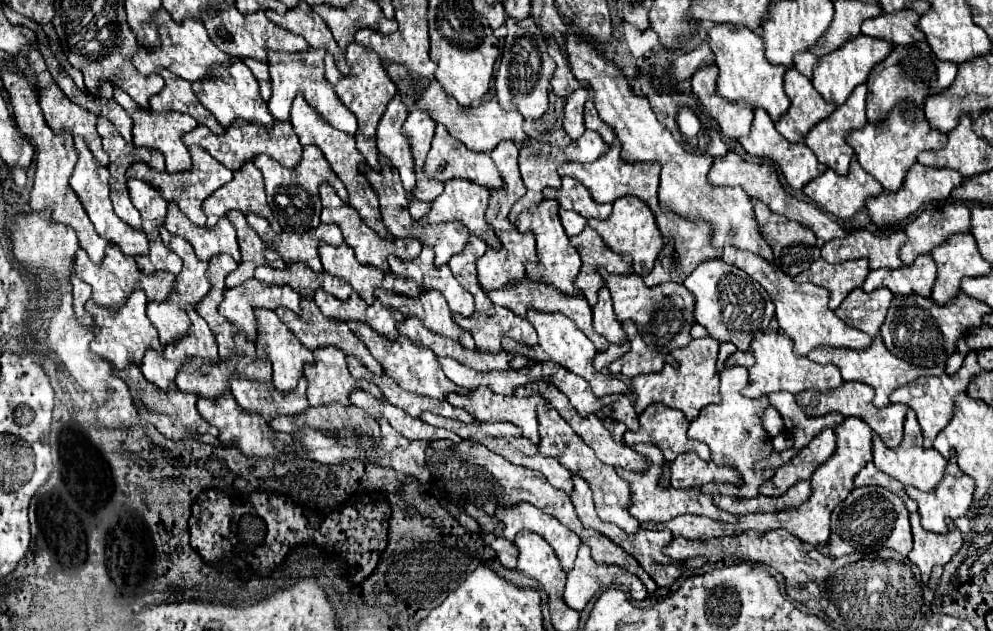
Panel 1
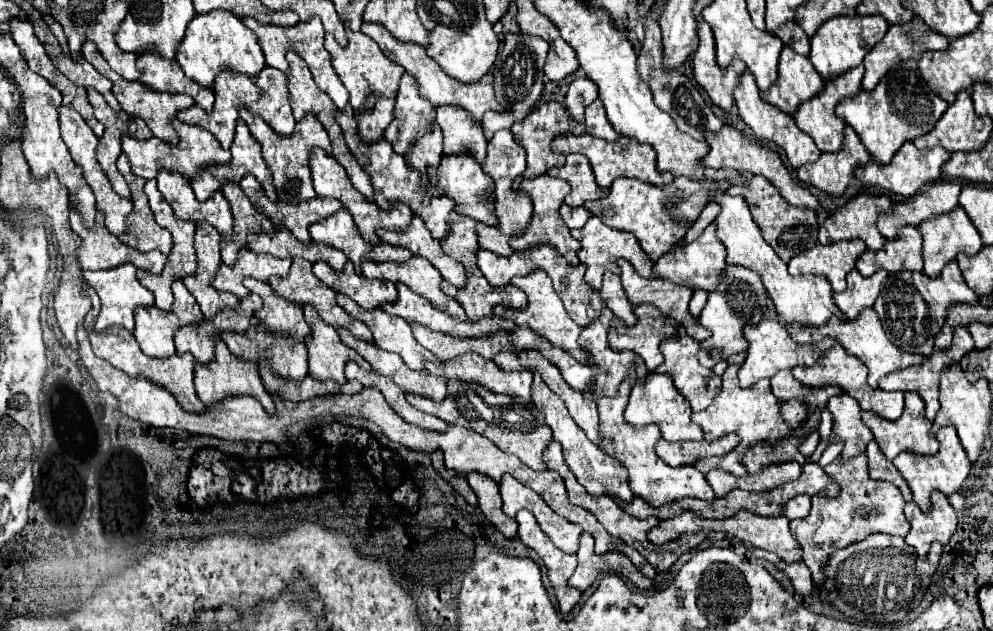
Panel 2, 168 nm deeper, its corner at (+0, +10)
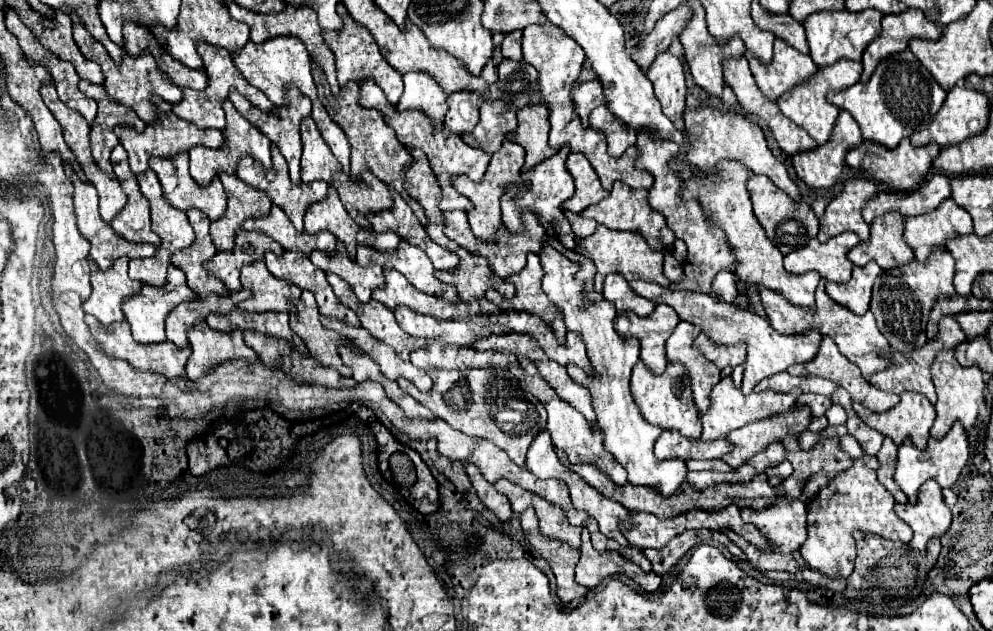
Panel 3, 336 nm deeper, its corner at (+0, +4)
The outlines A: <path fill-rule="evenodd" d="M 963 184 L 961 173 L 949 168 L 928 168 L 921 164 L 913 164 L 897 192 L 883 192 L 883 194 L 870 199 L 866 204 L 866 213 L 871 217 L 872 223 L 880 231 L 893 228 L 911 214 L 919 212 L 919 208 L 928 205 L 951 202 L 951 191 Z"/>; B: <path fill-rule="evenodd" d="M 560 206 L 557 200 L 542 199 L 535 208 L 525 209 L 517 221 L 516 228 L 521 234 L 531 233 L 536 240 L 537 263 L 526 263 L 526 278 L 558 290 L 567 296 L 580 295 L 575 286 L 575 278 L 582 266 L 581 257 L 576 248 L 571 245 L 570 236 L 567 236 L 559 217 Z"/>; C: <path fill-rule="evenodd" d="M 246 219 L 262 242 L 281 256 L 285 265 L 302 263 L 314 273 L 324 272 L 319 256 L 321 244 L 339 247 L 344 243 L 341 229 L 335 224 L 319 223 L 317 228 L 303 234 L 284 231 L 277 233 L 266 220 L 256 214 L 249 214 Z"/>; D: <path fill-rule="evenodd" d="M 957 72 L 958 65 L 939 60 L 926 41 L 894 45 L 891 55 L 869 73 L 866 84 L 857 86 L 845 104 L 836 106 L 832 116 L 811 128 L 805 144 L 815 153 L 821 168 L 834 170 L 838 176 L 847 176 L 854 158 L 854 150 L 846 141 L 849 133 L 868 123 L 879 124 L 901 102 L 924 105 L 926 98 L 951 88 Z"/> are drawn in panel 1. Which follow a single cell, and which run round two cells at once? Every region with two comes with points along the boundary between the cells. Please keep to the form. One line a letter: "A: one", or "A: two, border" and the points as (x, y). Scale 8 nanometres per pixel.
A: one
B: one
C: one
D: two, border (866, 84), (865, 114), (868, 122)

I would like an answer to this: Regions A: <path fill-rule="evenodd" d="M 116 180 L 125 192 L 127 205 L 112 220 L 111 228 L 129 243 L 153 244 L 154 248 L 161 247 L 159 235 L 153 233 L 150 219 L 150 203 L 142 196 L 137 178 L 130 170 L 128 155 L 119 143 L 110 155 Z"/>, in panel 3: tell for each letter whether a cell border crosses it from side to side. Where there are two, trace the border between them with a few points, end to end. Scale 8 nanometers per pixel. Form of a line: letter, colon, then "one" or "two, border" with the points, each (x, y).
A: one

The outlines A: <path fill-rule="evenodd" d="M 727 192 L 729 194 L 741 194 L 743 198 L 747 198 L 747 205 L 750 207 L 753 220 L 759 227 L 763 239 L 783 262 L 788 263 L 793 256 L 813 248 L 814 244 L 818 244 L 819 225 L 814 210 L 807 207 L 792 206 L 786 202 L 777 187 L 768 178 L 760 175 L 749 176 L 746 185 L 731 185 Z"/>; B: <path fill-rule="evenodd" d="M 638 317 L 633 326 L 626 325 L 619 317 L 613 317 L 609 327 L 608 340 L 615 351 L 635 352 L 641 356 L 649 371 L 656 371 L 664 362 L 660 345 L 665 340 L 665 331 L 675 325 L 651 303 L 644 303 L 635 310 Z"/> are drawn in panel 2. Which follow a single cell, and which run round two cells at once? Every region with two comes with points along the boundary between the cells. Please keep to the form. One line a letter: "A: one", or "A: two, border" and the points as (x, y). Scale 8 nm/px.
A: one
B: one

